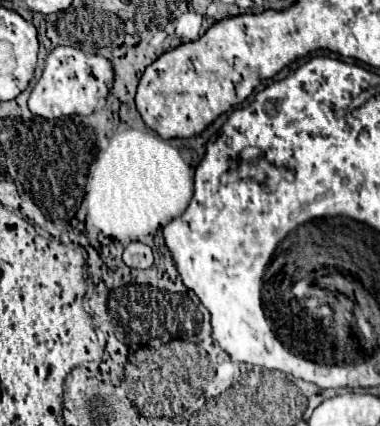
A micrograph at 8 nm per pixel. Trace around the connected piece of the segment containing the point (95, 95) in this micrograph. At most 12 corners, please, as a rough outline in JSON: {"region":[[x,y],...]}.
{"region":[[55,47],[33,115],[91,115],[113,89],[101,55]]}

